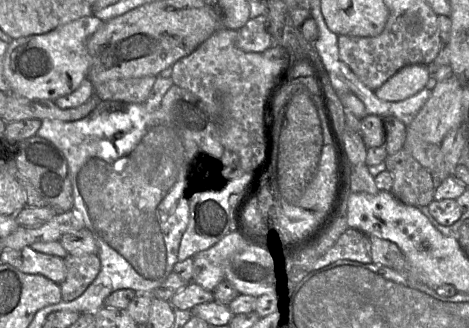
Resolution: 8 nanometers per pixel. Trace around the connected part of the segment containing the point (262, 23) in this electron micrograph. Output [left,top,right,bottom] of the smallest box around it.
[236,16,274,53]

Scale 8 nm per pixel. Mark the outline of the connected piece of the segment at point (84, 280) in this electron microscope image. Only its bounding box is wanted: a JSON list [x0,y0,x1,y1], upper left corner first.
[60,254,101,300]

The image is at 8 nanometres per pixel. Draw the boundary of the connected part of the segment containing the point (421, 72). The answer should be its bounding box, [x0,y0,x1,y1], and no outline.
[374,64,431,101]

